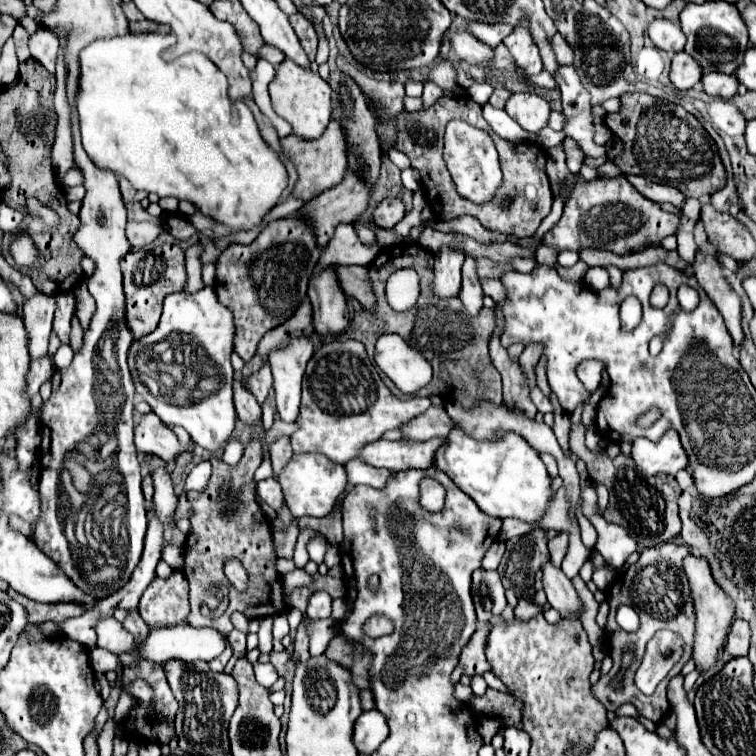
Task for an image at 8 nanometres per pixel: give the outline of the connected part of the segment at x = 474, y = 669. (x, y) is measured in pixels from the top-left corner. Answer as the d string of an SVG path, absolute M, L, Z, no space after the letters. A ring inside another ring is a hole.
M489 623L487 625L479 625L477 631L473 633L469 645L465 645L465 649L461 651L459 663L465 667L467 675L483 675L489 671L489 663L485 659L485 637L489 633Z

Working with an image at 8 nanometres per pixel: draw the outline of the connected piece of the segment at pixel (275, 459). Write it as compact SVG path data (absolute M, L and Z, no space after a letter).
M281 437L271 445L271 463L273 463L273 473L279 475L285 465L291 461L293 451L289 449L289 437Z

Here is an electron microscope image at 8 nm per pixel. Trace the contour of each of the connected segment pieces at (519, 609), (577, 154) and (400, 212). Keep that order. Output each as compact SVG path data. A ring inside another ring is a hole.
M519 597L519 603L517 603L517 607L515 607L515 615L517 615L519 619L529 619L533 613L539 613L539 611L541 611L539 605L535 605L533 601L529 601L529 599L525 599L525 597Z
M565 139L565 153L567 153L567 167L569 171L579 171L583 163L583 151L577 147L573 139Z
M387 197L375 207L373 223L377 227L391 229L405 217L405 213L407 213L407 209L405 209L405 205L403 205L403 201L399 197Z

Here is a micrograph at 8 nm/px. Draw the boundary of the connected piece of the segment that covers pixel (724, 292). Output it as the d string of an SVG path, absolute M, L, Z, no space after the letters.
M697 253L693 261L693 271L699 285L705 289L709 299L715 303L719 313L725 319L725 325L735 341L735 347L743 343L741 331L741 301L739 295L729 287L725 277L721 275L721 265L715 255L701 255Z

